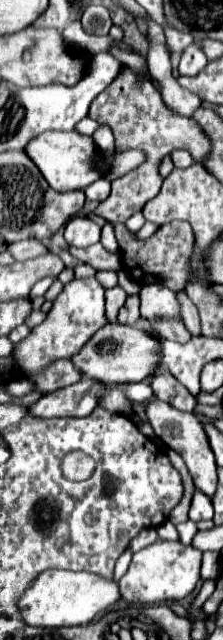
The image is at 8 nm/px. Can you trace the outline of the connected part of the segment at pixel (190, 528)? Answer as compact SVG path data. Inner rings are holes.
M186 521L186 523L180 523L178 527L178 533L180 533L180 541L184 543L184 545L188 545L190 541L192 541L192 537L194 537L194 533L198 531L196 529L196 523L192 523L192 521Z

